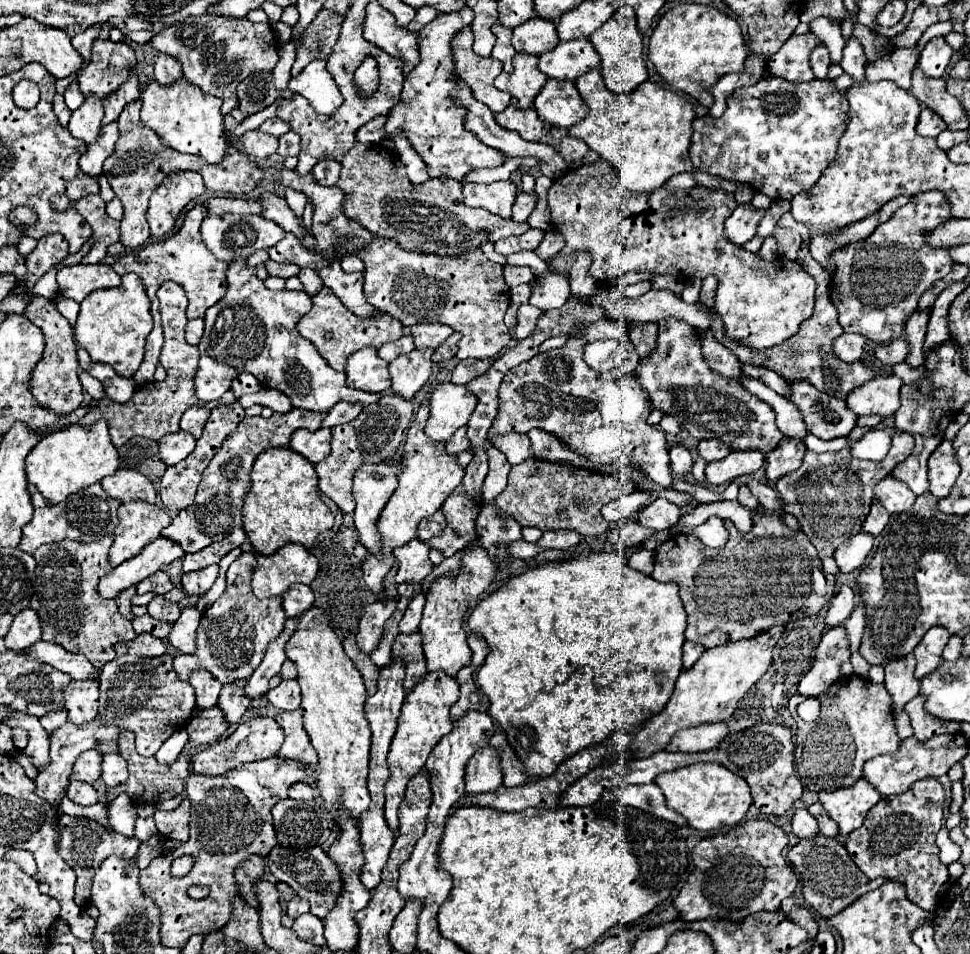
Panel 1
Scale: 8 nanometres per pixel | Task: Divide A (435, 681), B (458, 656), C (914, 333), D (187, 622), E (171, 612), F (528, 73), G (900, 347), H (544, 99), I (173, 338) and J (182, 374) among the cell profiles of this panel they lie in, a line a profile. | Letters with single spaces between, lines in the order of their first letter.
A
B
C
D
E
F
G
H
I J

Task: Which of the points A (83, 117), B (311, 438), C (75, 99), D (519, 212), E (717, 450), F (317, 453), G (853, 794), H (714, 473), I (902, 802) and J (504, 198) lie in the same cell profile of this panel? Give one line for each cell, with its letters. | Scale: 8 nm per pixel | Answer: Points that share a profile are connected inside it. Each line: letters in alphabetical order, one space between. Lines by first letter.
A
B F
C
D
E
G
H
I
J

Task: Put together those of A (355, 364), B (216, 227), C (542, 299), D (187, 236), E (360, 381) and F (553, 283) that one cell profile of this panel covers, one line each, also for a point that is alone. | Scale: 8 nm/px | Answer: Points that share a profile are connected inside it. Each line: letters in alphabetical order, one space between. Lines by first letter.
A E
B
C F
D

